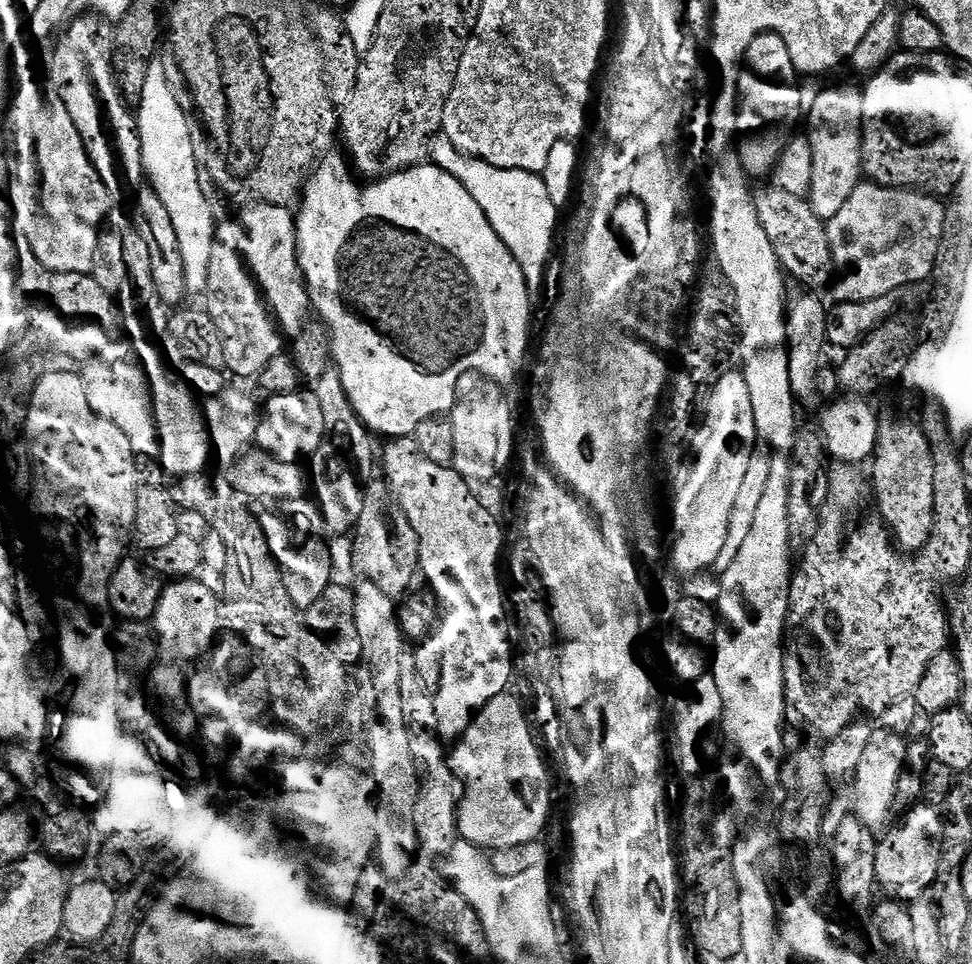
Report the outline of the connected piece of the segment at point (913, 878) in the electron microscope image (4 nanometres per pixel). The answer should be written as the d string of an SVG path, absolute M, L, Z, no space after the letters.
M920 804L904 816L904 821L892 832L888 848L876 849L876 879L879 887L889 892L889 897L900 902L916 902L924 891L935 885L942 871L940 843L944 840L945 817L932 804Z

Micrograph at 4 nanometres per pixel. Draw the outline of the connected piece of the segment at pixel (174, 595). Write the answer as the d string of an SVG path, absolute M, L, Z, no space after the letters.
M180 578L169 588L165 587L161 591L154 605L154 621L156 620L156 636L160 639L160 648L165 652L167 659L172 662L180 660L196 660L200 655L207 653L213 647L218 633L222 628L222 604L216 596L204 584L199 584L196 578Z

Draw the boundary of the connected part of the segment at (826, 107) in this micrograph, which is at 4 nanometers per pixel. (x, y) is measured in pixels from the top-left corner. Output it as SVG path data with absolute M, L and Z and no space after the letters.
M844 84L841 88L817 91L816 101L810 110L807 138L814 154L814 182L807 194L814 214L825 222L832 220L846 203L846 198L862 183L860 141L862 139L863 91Z

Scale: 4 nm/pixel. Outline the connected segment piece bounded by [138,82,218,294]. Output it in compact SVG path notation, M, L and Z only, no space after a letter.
M149 83L146 94L139 97L140 112L138 108L138 123L140 125L140 141L144 146L144 167L150 177L151 187L162 202L166 202L166 210L170 210L170 216L174 221L174 228L178 230L179 246L182 250L182 260L186 262L186 286L189 293L203 293L208 286L210 274L210 254L214 246L218 219L212 213L212 204L204 197L204 188L200 185L202 172L196 169L196 144L192 141L192 128L188 125L188 116L176 105L176 96L168 92L164 84Z

